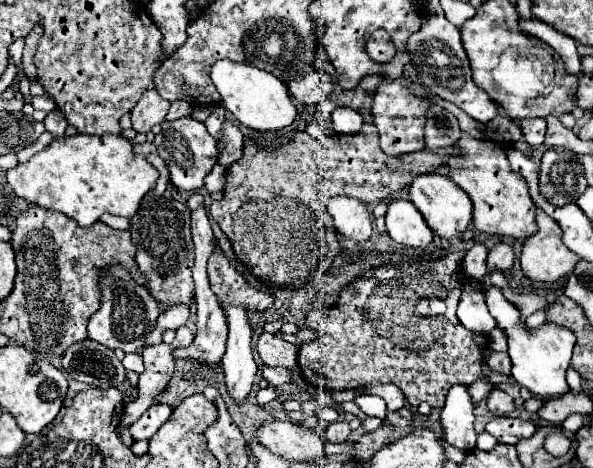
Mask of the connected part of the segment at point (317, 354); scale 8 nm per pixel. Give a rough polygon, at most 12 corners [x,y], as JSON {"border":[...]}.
{"border":[[362,306],[308,310],[308,384],[396,384],[410,406],[442,408],[480,378],[488,340],[442,312],[442,334],[410,350]]}

